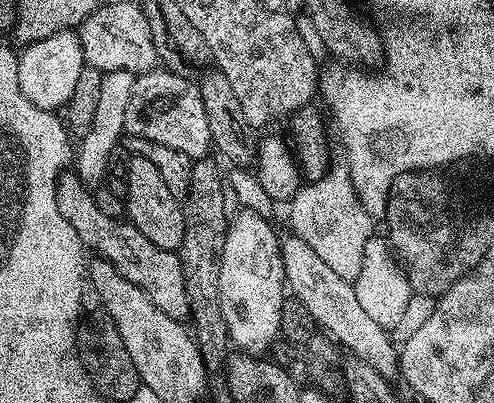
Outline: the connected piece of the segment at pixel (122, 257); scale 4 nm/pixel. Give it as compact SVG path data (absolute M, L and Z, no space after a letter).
M77 173L59 174L56 204L64 220L68 220L72 228L76 228L87 249L101 250L99 253L115 266L120 275L132 280L132 284L136 284L136 288L140 288L148 296L148 300L152 300L152 304L160 308L160 312L168 312L168 316L179 320L189 319L190 305L184 284L184 268L181 257L175 251L162 250L152 244L152 240L148 240L148 236L144 236L144 232L137 230L129 220L106 216L97 207L87 183Z

